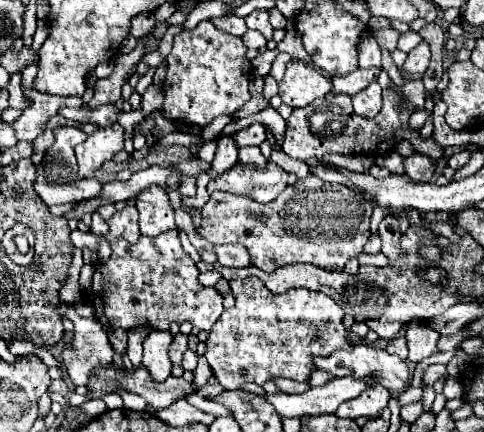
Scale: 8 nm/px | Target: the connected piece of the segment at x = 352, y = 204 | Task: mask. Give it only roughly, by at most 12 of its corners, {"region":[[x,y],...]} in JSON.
{"region":[[298,180],[270,204],[214,192],[194,230],[248,246],[268,274],[340,272],[370,236],[372,204]]}

